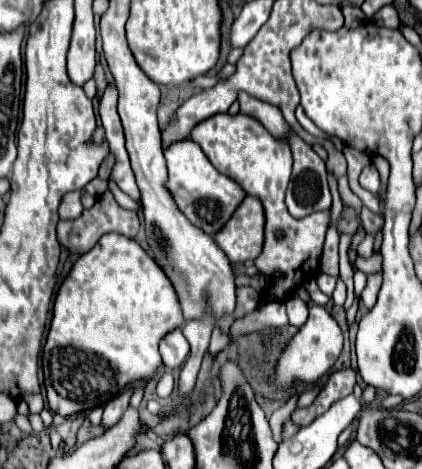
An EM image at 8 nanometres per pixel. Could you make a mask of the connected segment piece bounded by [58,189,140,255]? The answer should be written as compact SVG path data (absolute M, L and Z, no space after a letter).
M106 189L102 195L96 197L96 203L94 203L90 209L84 209L84 211L82 211L80 217L76 217L76 219L72 219L72 221L60 221L60 223L58 223L58 241L60 241L60 245L62 245L68 253L72 253L72 255L84 255L84 253L88 253L88 251L98 243L98 239L100 239L102 235L106 235L106 233L120 233L120 235L124 235L124 237L136 237L138 227L140 227L138 215L136 215L134 211L122 209L122 207L116 203L112 191Z

